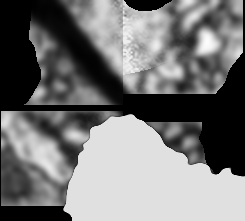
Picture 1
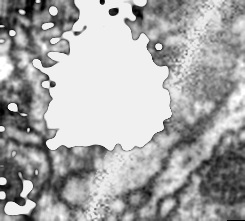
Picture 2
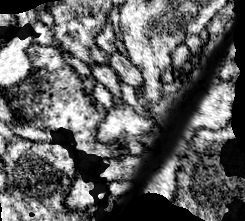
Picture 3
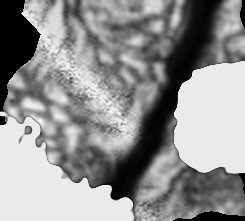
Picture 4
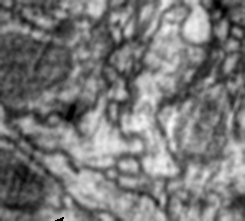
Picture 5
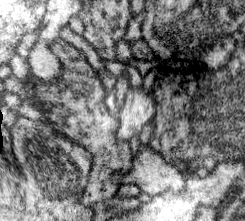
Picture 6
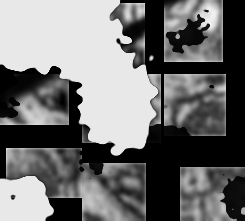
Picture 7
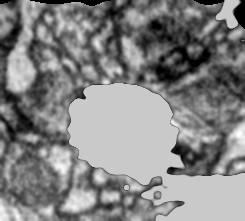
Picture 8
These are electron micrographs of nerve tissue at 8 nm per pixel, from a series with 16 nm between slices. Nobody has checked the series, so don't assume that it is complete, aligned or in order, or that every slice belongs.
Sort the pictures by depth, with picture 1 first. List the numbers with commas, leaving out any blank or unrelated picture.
1, 4, 2, 3, 8, 5, 6, 7

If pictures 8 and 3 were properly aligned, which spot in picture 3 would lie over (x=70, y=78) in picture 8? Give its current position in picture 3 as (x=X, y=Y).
(x=76, y=77)

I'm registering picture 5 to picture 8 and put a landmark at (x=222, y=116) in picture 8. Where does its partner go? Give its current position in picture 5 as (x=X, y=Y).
(x=9, y=84)

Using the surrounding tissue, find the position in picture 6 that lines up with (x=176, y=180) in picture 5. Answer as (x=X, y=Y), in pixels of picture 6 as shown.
(x=83, y=209)

